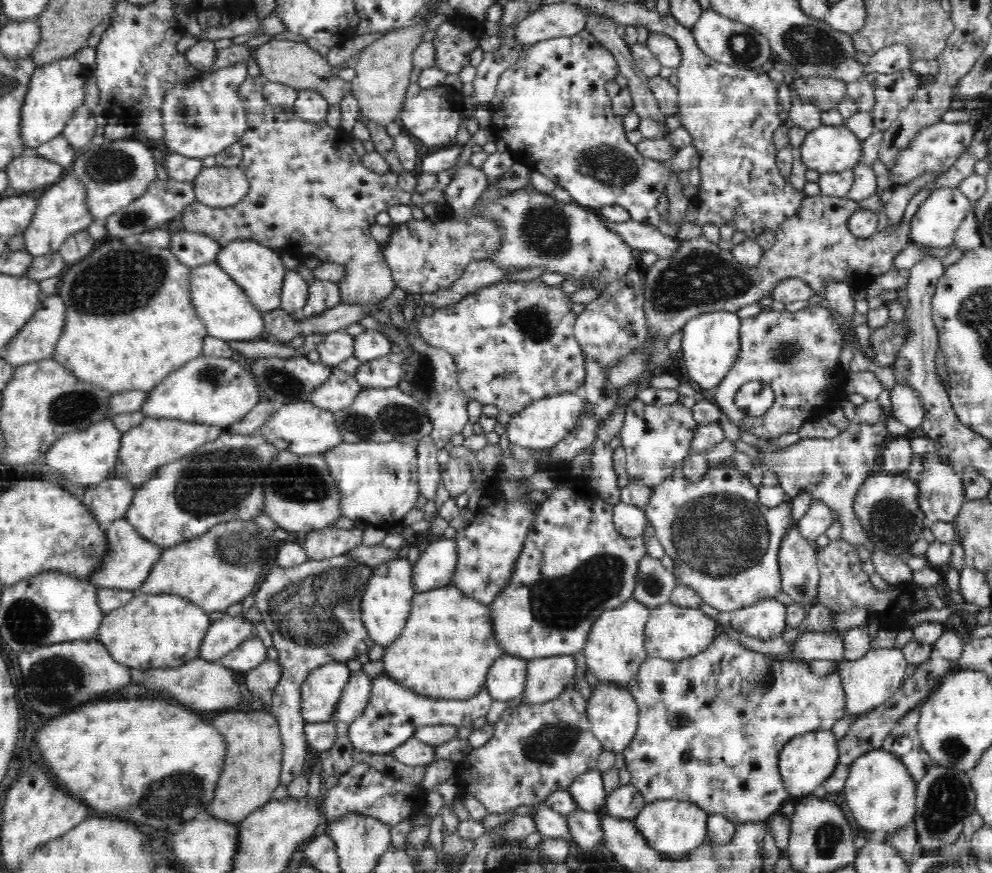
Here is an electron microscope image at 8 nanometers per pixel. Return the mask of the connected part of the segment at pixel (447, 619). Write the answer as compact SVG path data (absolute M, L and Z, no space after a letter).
M448 584L413 598L413 609L400 637L387 648L385 674L430 698L467 699L485 688L490 667L506 649L494 630L493 610Z

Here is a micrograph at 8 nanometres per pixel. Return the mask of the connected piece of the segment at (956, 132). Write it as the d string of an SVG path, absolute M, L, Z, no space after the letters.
M945 121L924 129L921 136L913 142L913 147L899 154L897 165L893 170L897 177L890 174L892 186L888 192L906 184L906 182L910 182L914 176L922 174L924 170L948 170L960 158L960 155L970 148L970 144L972 144L972 140L976 136L974 130L970 123L946 123Z

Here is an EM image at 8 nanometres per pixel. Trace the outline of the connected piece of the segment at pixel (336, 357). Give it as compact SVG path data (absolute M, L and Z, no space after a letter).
M325 333L315 357L332 368L355 356L355 337L348 333Z

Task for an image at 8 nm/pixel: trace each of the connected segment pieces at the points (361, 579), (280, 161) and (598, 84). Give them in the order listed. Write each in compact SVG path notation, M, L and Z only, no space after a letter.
M346 553L329 559L308 559L294 568L272 567L265 581L254 594L254 605L261 612L262 622L273 637L273 646L279 652L279 661L283 668L281 684L272 697L272 715L278 720L281 740L284 746L282 785L293 782L295 777L306 773L306 749L309 746L305 738L306 720L302 715L302 685L313 670L330 663L347 663L356 660L362 654L369 654L376 645L363 621L362 601L369 588L369 580L375 573L375 567L364 564L353 554Z
M247 75L242 84L238 85L238 94L240 100L244 106L247 116L247 129L239 142L243 152L243 160L239 164L240 169L244 171L244 174L249 178L250 188L246 198L243 198L236 206L230 209L215 209L209 206L203 205L201 202L193 202L188 208L184 209L181 214L181 220L184 222L184 230L192 232L194 234L202 234L210 236L213 240L216 240L222 247L230 246L232 242L258 242L267 248L270 248L276 252L280 252L281 255L288 254L290 257L297 260L305 260L313 263L338 263L344 265L348 269L348 276L345 281L339 284L342 292L342 299L347 304L364 304L364 305L378 305L382 303L386 298L390 298L394 294L394 290L397 290L397 284L395 283L394 277L388 263L386 263L386 255L382 251L382 247L372 237L372 226L377 224L376 216L380 212L386 212L389 206L396 204L408 204L412 205L410 200L411 194L409 192L400 189L398 186L398 176L394 173L378 175L372 172L369 168L364 166L363 161L356 154L356 150L352 147L352 135L350 130L344 129L342 126L332 128L328 126L326 121L318 122L306 122L304 118L298 116L293 109L286 109L284 107L270 105L266 100L265 94L263 93L264 85L268 84L268 79L263 75L254 76Z
M585 29L578 32L578 34L574 34L574 36L554 38L550 41L538 42L524 47L521 49L520 54L518 54L518 60L500 76L496 94L494 95L493 101L488 105L489 111L491 112L491 130L496 138L503 139L506 142L508 151L512 155L514 162L524 164L524 166L527 166L532 172L540 172L540 174L550 179L554 184L558 184L560 188L564 188L580 207L601 209L603 206L620 205L629 210L630 216L635 222L643 226L652 226L655 230L658 230L661 218L656 206L660 197L665 194L670 172L672 172L672 170L689 170L696 168L696 166L698 167L701 152L692 144L684 147L673 161L660 162L642 156L638 152L637 144L632 144L632 142L628 141L626 127L624 127L624 116L615 113L613 98L610 98L606 91L606 84L608 84L610 80L614 80L620 73L620 65L614 53L605 48L594 35Z

